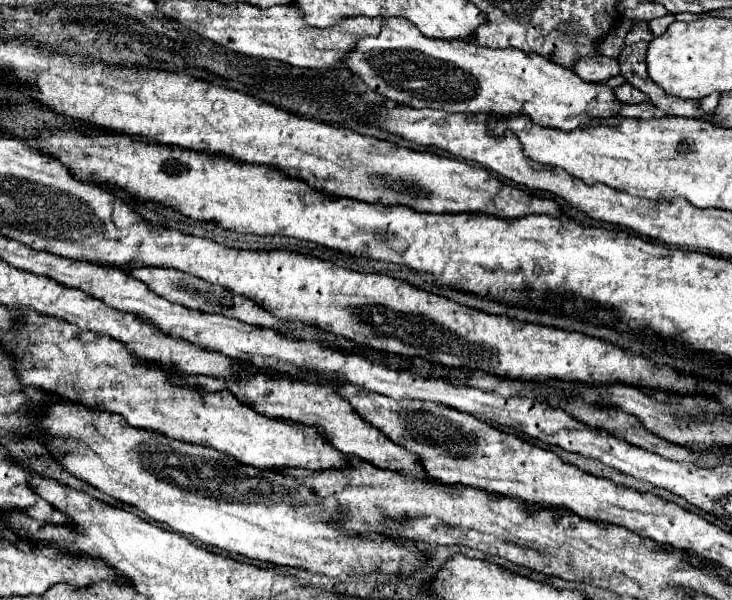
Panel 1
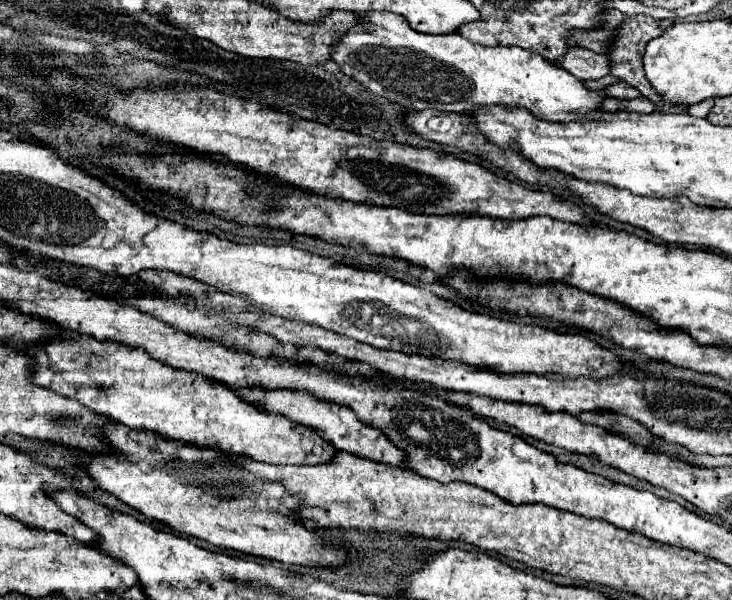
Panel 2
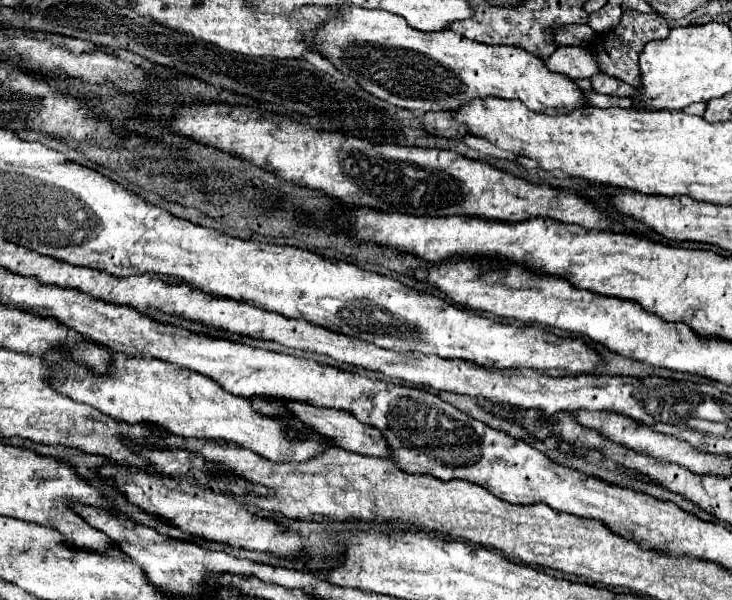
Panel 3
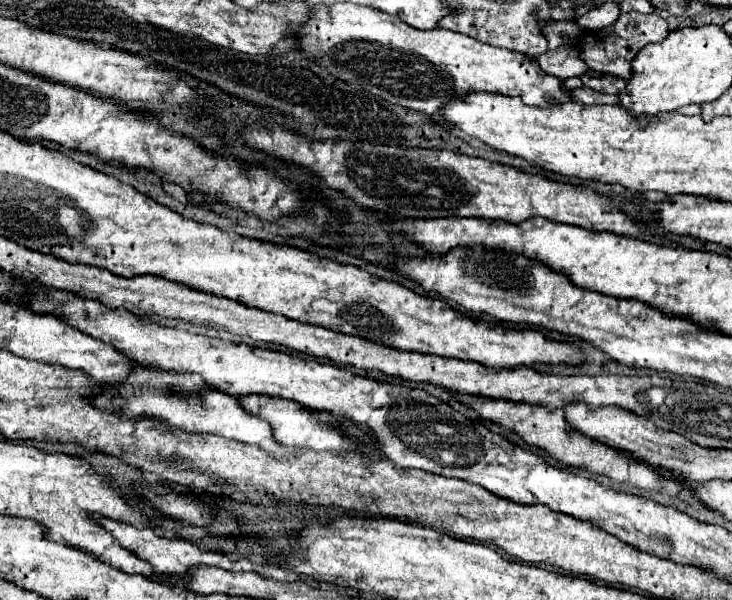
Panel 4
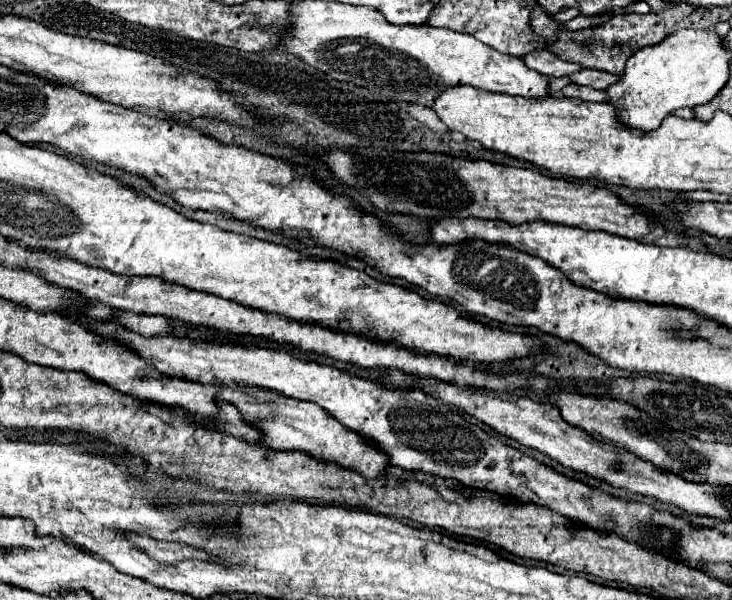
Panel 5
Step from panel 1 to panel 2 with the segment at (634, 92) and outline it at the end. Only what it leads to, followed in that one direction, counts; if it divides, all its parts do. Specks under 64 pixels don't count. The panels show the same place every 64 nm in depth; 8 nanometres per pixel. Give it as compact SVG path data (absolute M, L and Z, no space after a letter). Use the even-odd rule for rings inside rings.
M626 82L610 84L604 88L604 92L606 92L606 96L612 96L612 98L638 98L640 96L640 92Z

